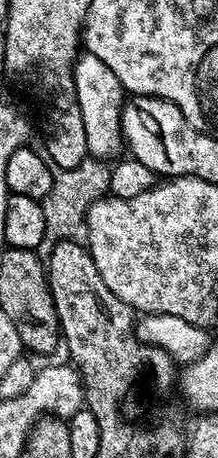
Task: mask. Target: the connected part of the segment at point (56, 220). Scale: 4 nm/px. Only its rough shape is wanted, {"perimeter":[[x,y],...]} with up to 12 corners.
{"perimeter":[[95,157],[53,167],[41,204],[45,265],[59,241],[85,223],[110,191],[112,171]]}

